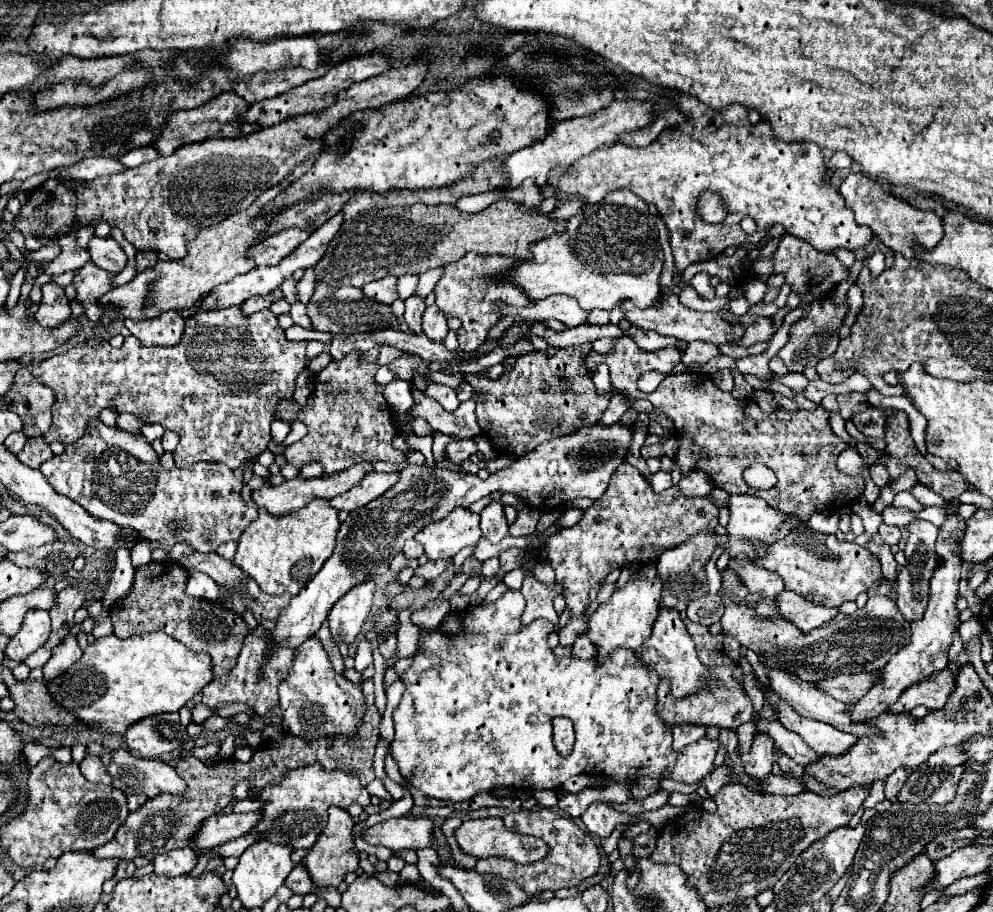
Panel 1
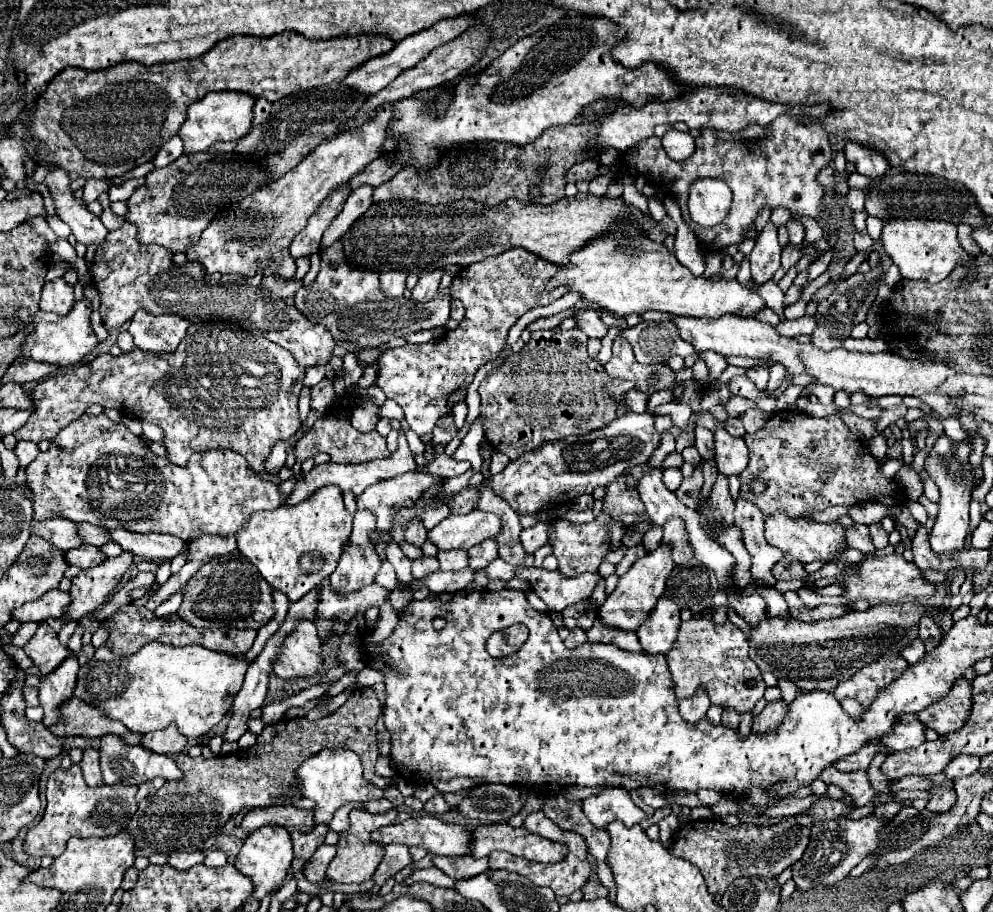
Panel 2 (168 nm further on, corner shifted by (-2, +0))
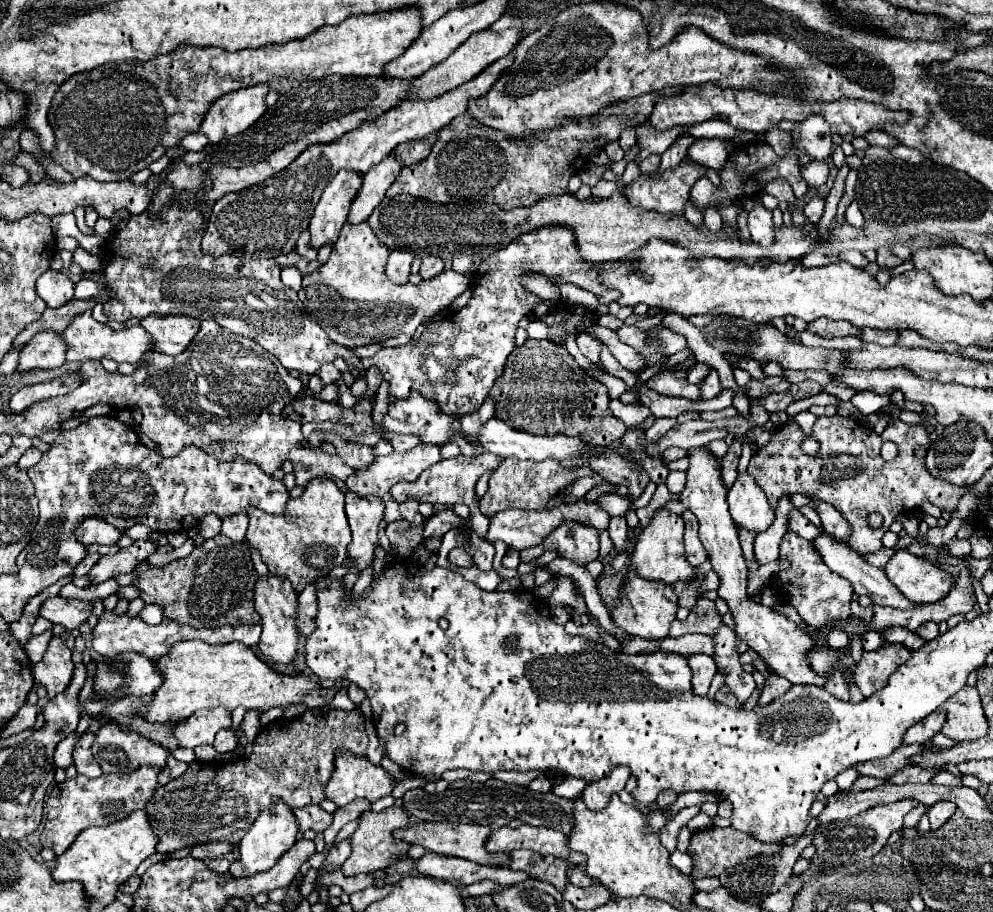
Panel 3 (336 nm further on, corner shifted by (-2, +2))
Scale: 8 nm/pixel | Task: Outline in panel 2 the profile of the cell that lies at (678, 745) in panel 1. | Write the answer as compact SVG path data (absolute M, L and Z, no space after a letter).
M698 687L698 691L692 697L680 701L680 715L688 723L696 723L698 719L706 717L708 707L710 707L710 699L706 695L706 689L704 687Z

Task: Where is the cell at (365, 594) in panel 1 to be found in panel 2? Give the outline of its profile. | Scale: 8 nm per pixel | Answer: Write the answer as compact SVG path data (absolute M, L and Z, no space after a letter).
M362 509L354 515L354 529L350 537L350 547L342 553L336 571L330 575L332 587L340 593L358 591L370 583L380 569L380 555L370 535L376 531L376 517L372 511Z

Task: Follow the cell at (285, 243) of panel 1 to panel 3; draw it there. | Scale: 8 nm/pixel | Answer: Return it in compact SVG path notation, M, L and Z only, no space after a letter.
M340 169L336 177L326 185L320 201L316 203L310 219L310 247L320 249L326 243L334 243L346 223L348 207L362 185L362 177L352 171Z

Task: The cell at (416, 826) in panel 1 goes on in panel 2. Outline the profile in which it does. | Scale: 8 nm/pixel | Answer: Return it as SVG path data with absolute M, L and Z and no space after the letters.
M424 815L418 819L406 819L404 823L394 823L388 827L380 827L376 831L372 831L372 841L380 843L380 845L390 845L390 843L402 843L402 845L416 845L416 847L424 847L428 853L432 855L470 855L472 851L472 833L456 823L444 823L436 817Z

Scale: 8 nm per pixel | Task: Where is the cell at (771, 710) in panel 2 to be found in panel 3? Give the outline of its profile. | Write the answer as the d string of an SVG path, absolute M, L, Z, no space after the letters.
M770 675L766 679L766 687L758 699L758 705L768 705L768 703L776 701L776 697L782 697L790 687L792 687L792 683L788 679L778 677L778 675Z

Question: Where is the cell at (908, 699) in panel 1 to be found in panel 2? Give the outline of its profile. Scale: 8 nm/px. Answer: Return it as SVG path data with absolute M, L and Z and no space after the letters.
M964 679L964 683L956 683L952 691L940 699L940 703L934 703L928 707L928 711L920 711L920 721L934 729L940 735L954 733L962 729L970 717L972 709L972 685Z

